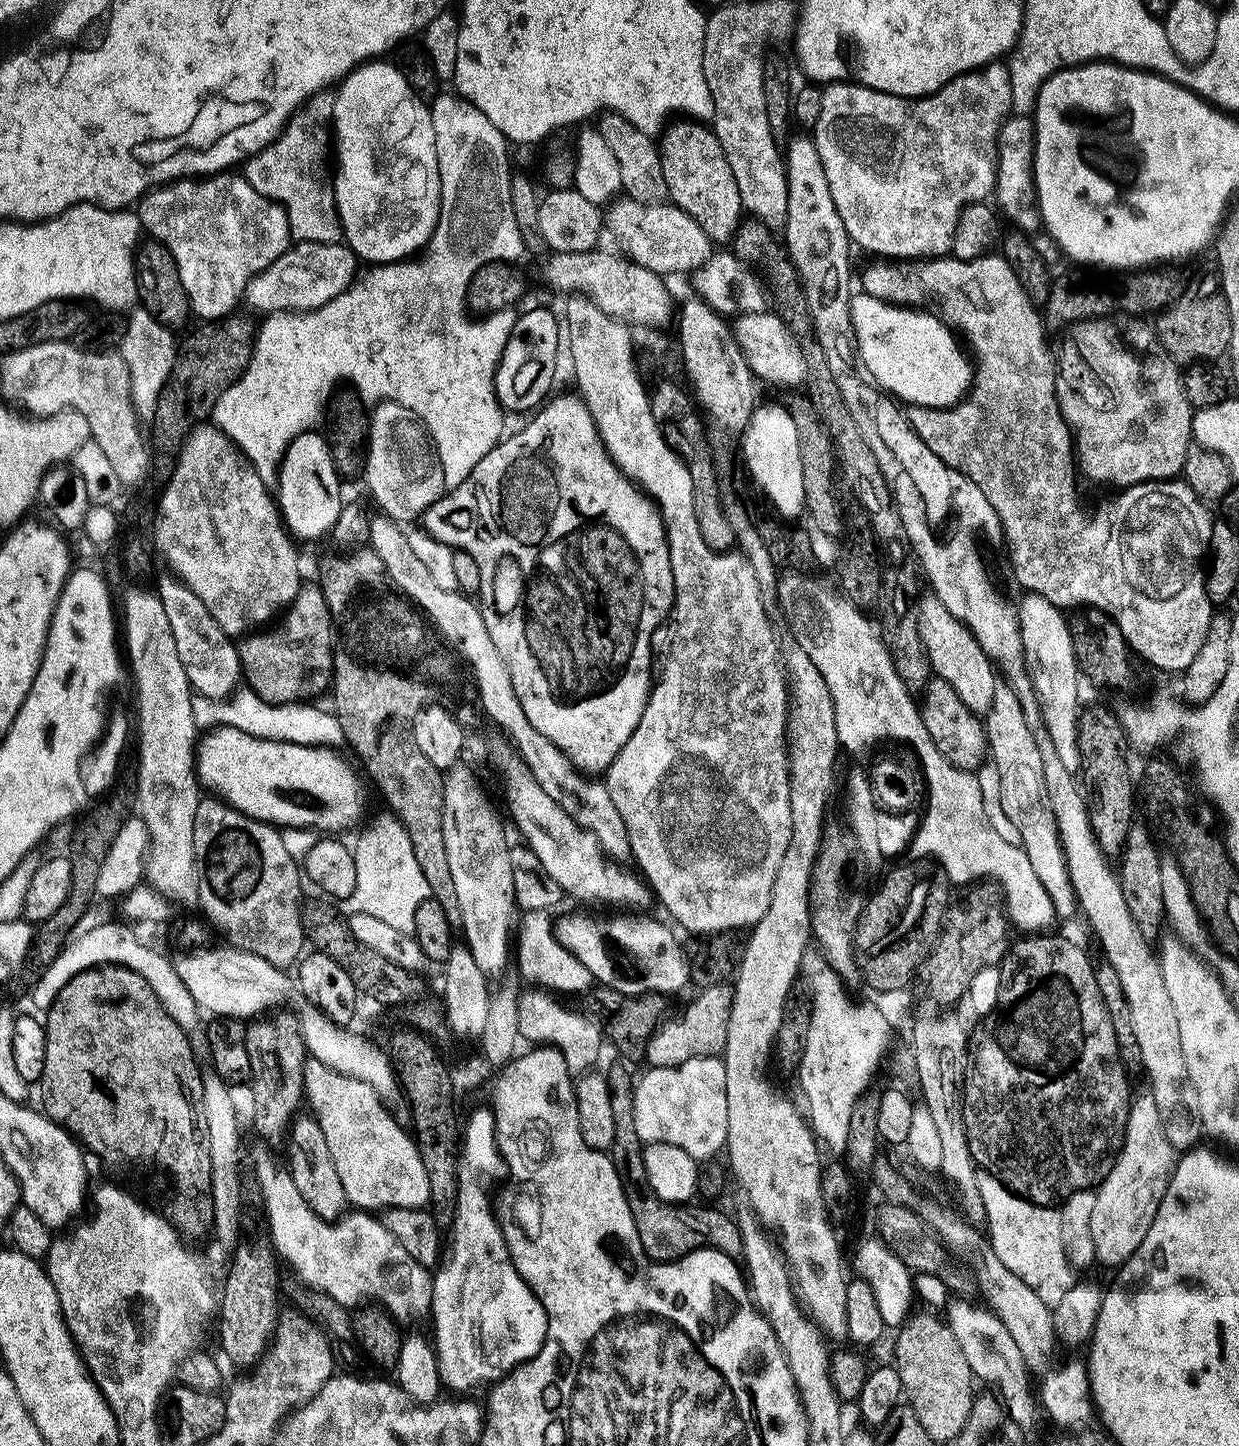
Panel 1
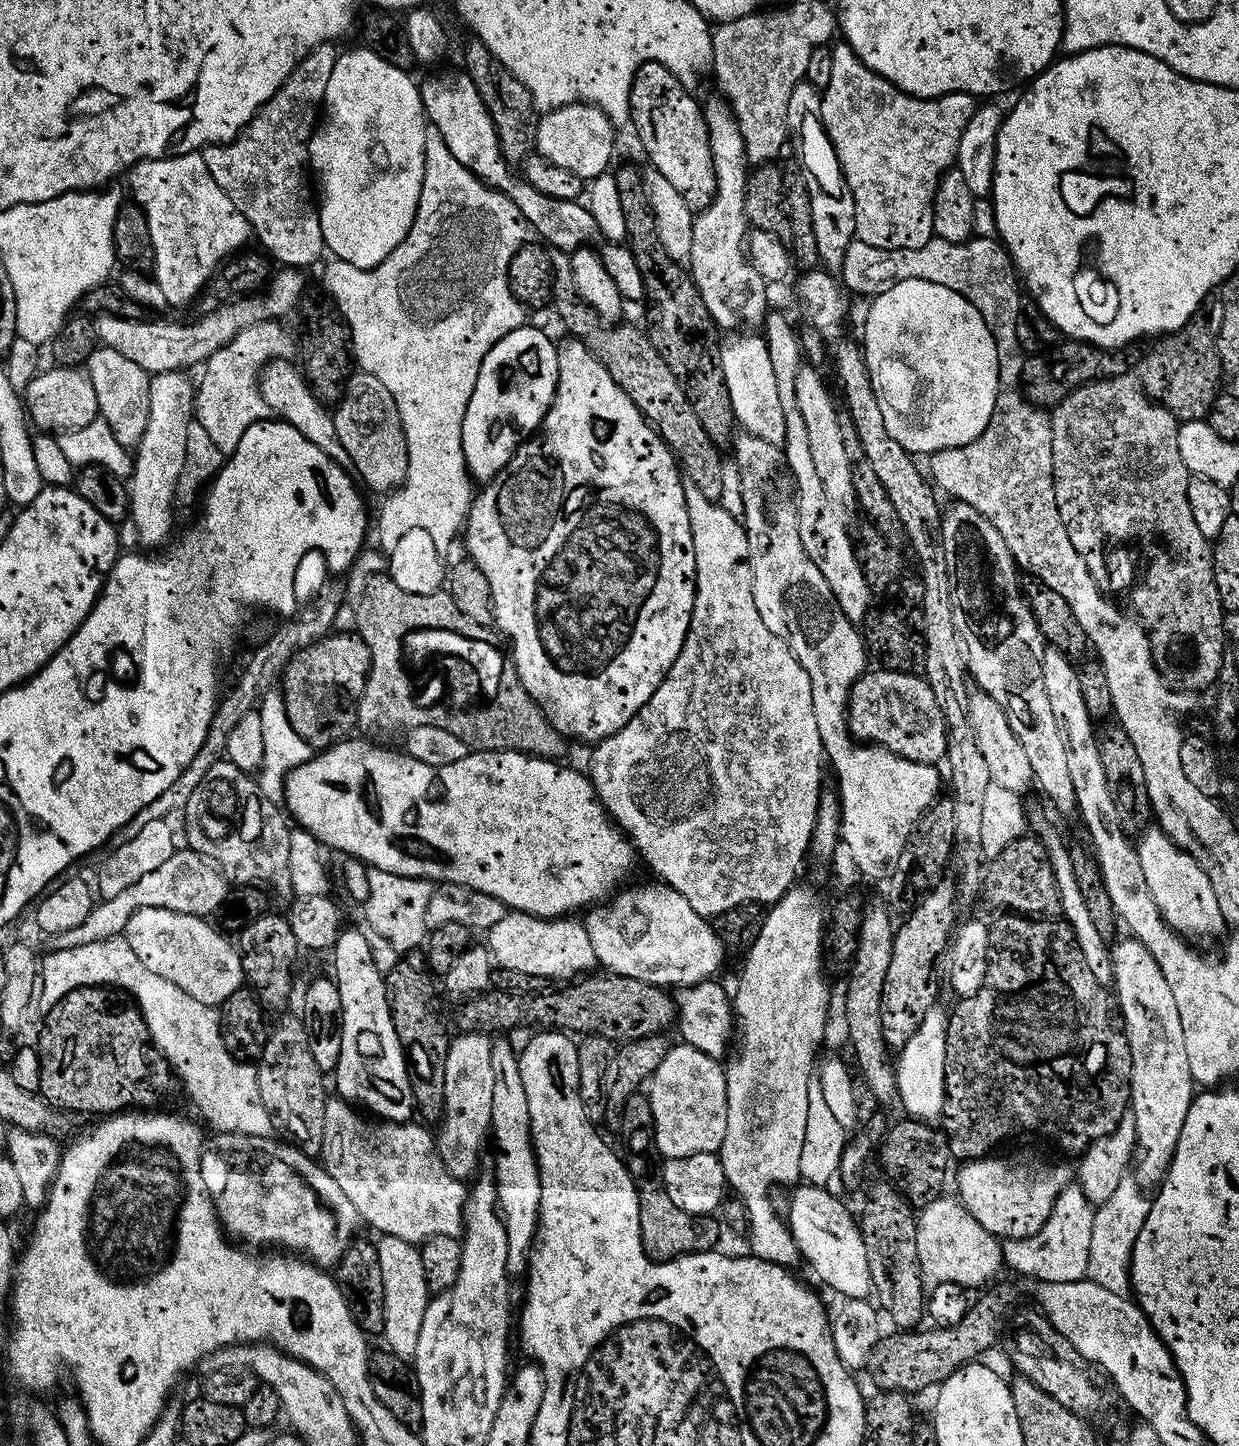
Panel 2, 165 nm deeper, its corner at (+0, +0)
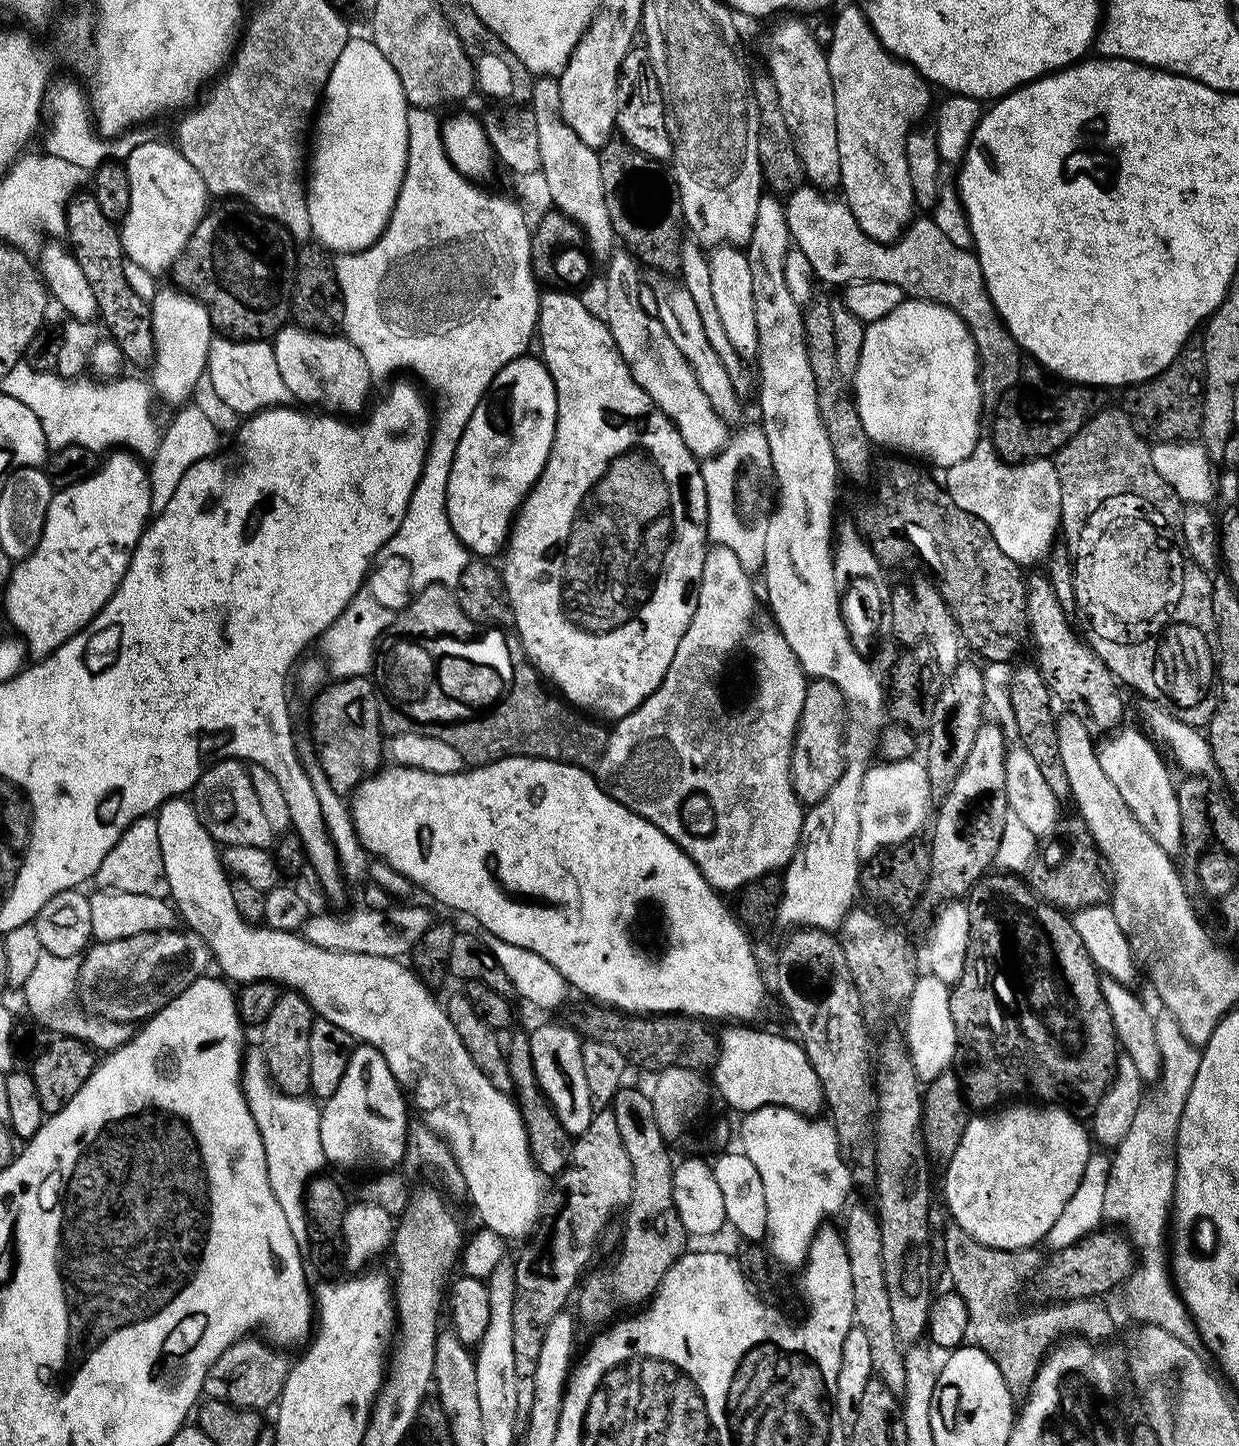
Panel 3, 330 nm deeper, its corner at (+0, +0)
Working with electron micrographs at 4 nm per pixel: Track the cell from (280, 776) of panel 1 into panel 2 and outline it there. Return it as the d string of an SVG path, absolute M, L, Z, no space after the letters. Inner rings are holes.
M349 738L330 748L317 751L311 759L288 772L283 777L282 794L288 803L287 815L291 819L293 816L300 823L297 825L319 841L325 849L337 848L345 857L356 857L368 868L386 870L390 874L402 874L440 884L460 884L463 888L472 888L476 892L498 898L504 903L505 909L525 912L530 916L564 918L575 913L572 912L575 908L584 910L597 902L607 901L625 883L623 880L627 878L632 863L637 863L638 860L632 841L621 835L608 813L604 811L604 805L597 798L592 781L585 773L583 776L572 768L563 768L555 759L541 758L526 752L469 751L468 755L450 766L430 766L426 762L418 762L418 758L403 751L371 743L364 738Z

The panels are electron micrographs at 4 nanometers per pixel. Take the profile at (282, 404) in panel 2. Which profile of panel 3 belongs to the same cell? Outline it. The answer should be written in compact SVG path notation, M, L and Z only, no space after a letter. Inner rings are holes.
M213 339L208 351L206 378L230 410L237 414L255 414L266 408L278 408L293 403L290 389L282 382L278 362L274 362L271 343L263 340Z

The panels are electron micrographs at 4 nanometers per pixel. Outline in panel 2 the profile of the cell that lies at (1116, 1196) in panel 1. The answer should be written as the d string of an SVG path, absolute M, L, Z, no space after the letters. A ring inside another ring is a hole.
M1135 938L1127 939L1117 939L1111 945L1112 984L1132 1055L1130 1114L1136 1127L1134 1179L1141 1188L1152 1190L1164 1181L1164 1175L1168 1172L1172 1155L1178 1146L1178 1138L1182 1134L1182 1122L1186 1122L1186 1110L1190 1110L1192 1105L1194 1081L1190 1074L1190 1062L1186 1062L1186 1042L1182 1039L1182 1022L1178 1018L1174 993L1170 991L1166 978L1162 978L1162 970L1158 970L1158 962L1154 962L1150 950L1146 950L1146 946L1142 946L1142 942Z

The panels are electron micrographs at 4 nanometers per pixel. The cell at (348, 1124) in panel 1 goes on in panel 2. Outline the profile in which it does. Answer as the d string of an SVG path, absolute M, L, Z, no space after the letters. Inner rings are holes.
M338 1096L329 1097L319 1157L323 1168L358 1210L361 1221L369 1223L381 1235L402 1238L415 1244L423 1243L432 1236L459 1237L463 1231L462 1210L467 1187L461 1179L446 1170L437 1154L433 1133L417 1122L366 1120L359 1114L362 1115L349 1102Z

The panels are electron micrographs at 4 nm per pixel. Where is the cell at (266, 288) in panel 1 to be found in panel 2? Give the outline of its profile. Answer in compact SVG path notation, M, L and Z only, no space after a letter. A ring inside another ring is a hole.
M287 266L276 271L271 273L266 287L259 294L241 295L233 299L236 300L233 304L224 304L221 308L198 317L193 324L167 324L164 320L132 320L128 316L97 315L97 341L105 348L118 350L118 354L130 358L130 362L138 362L138 366L150 374L179 372L189 370L195 364L203 365L242 330L261 324L263 320L279 321L279 316L295 310L296 299L304 292L305 273L301 269ZM260 294L261 296L256 296Z

